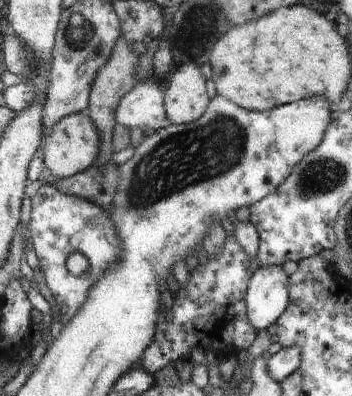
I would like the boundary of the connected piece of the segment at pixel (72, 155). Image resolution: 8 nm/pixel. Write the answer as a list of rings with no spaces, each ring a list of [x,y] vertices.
[[[86,111],[65,116],[53,126],[47,137],[44,137],[43,163],[49,174],[57,175],[59,178],[68,178],[85,170],[91,169],[100,159],[102,151],[102,139],[96,123]]]

